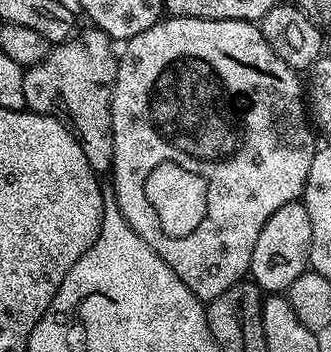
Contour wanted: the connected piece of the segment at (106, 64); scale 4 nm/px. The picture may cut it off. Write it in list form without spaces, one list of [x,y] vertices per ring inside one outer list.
[[[94,27],[80,35],[76,41],[64,39],[52,48],[50,53],[41,59],[41,63],[28,65],[23,70],[23,90],[25,91],[24,106],[33,113],[50,113],[66,117],[75,135],[83,143],[85,159],[89,159],[89,167],[93,167],[96,174],[108,172],[103,165],[105,159],[113,159],[113,119],[111,118],[111,96],[117,79],[117,49],[111,36],[105,31]]]

